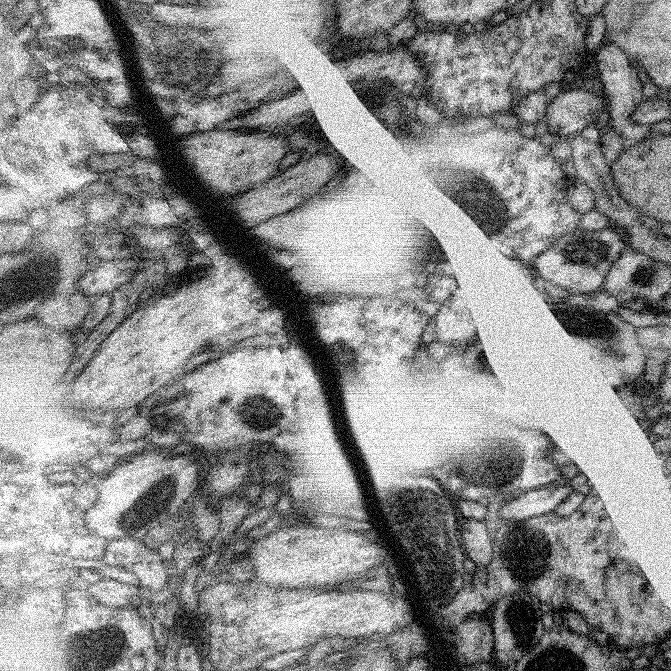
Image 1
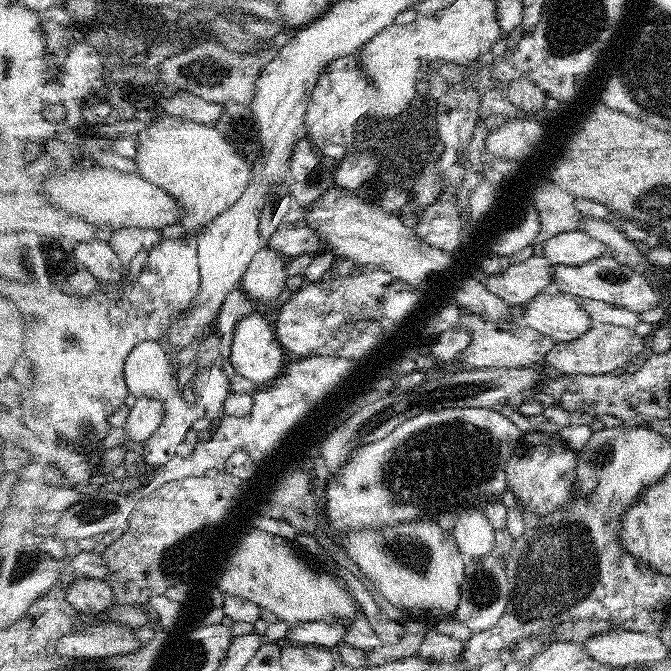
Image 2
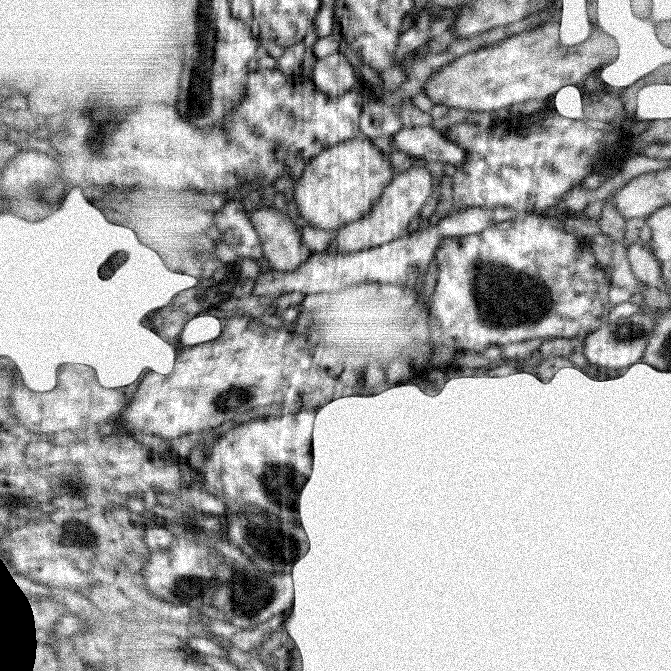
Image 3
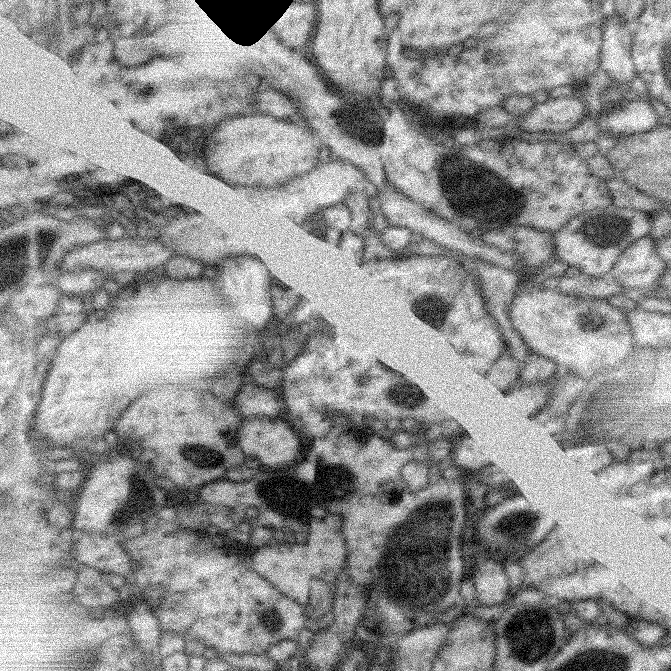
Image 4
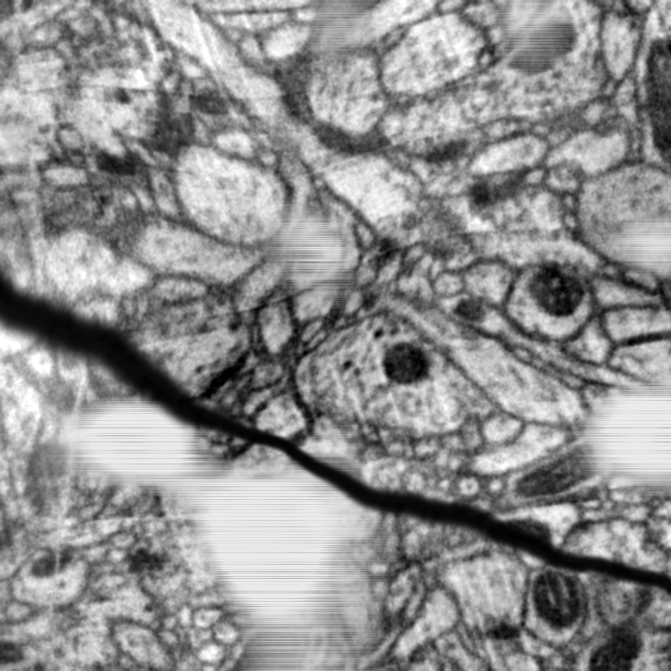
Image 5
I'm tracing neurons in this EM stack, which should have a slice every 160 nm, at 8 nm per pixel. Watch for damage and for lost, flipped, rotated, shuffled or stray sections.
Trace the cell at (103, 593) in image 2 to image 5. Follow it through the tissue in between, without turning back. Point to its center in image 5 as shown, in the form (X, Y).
(138, 642)

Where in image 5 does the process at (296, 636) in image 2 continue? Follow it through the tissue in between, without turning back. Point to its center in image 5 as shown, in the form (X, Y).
(440, 613)

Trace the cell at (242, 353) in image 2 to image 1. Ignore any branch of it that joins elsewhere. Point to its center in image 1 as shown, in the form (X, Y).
(302, 375)

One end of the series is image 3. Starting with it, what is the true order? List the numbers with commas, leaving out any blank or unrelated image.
3, 1, 4, 5, 2

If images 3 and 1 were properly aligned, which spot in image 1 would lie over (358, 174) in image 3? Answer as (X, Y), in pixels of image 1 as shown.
(278, 141)

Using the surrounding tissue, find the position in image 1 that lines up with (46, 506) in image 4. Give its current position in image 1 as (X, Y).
(65, 497)

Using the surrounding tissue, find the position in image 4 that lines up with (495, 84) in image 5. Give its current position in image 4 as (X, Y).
(496, 55)

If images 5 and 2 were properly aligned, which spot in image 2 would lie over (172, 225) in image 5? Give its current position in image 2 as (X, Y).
(149, 179)

